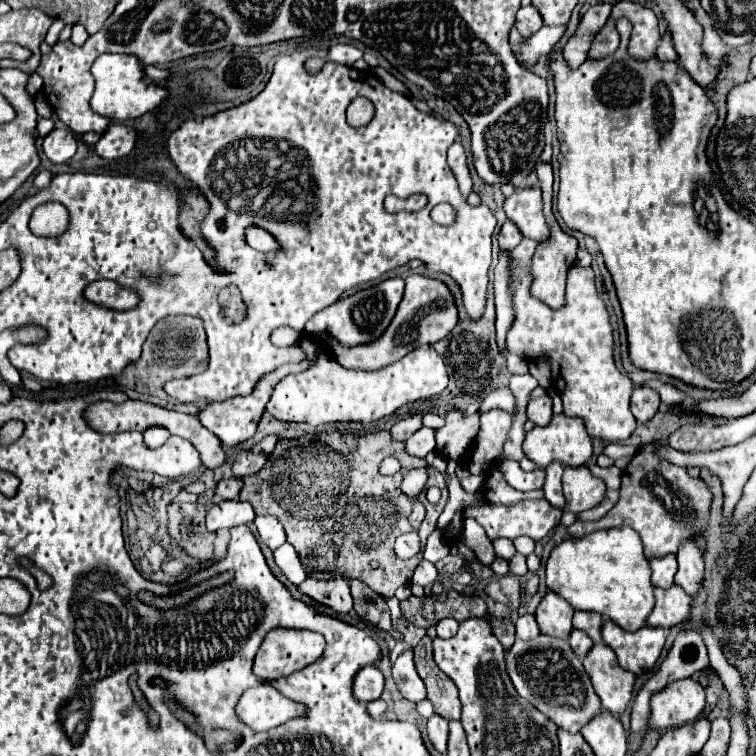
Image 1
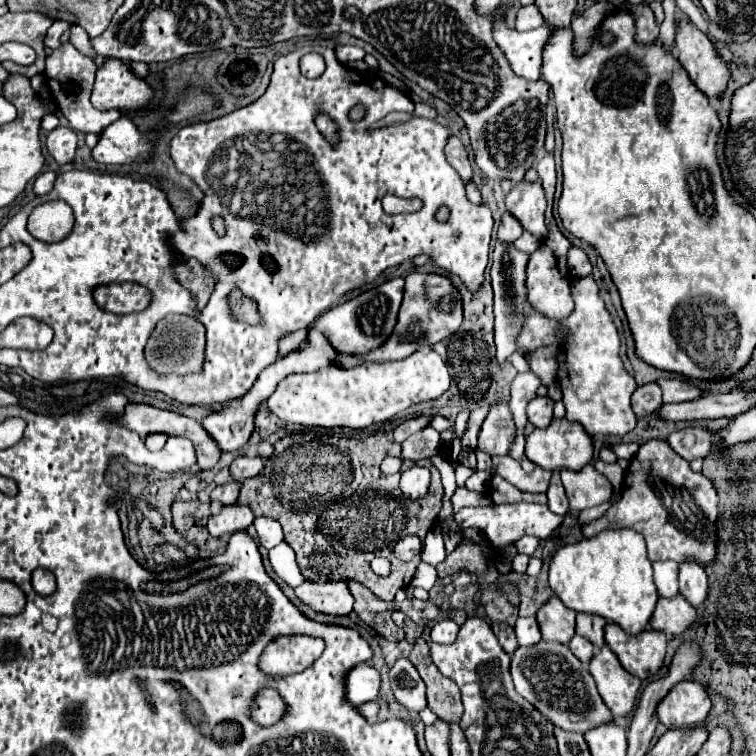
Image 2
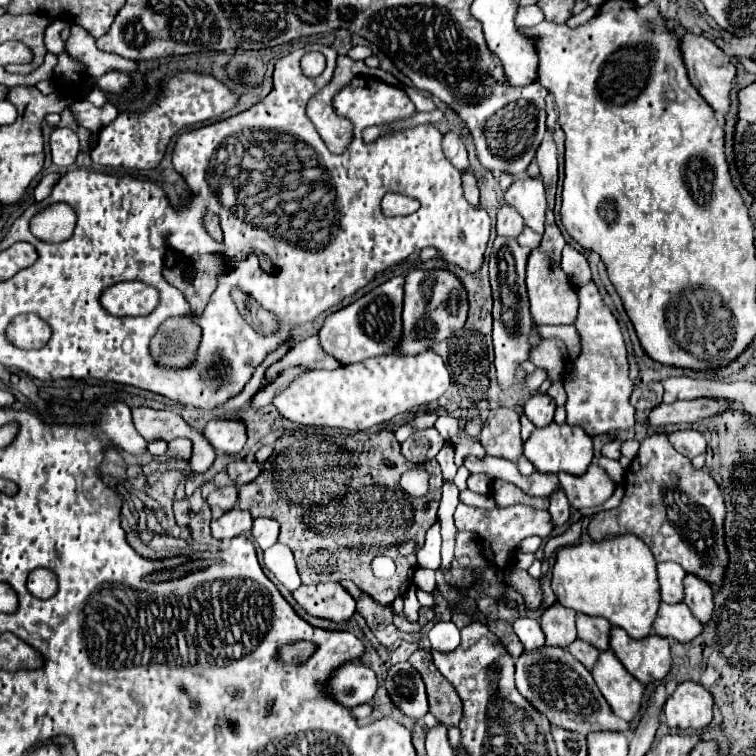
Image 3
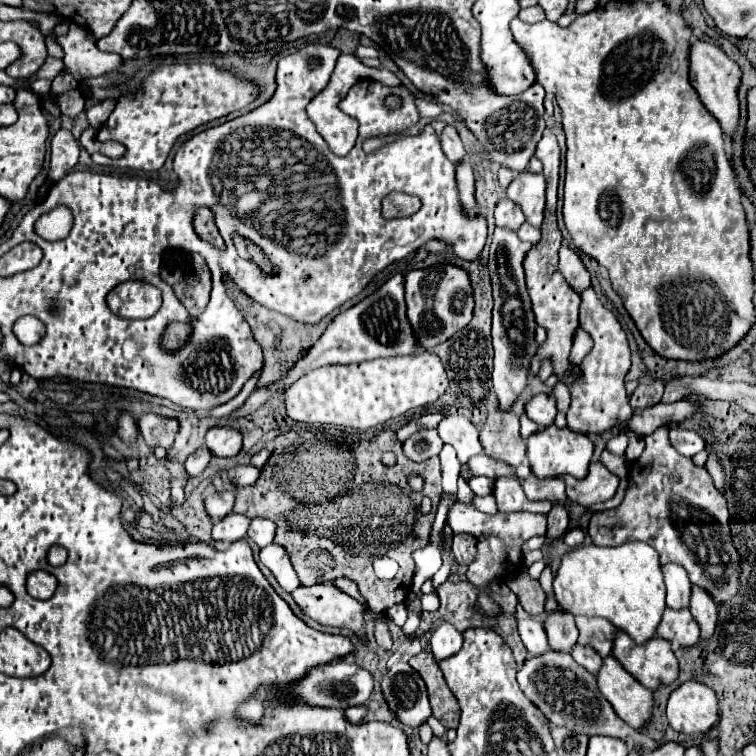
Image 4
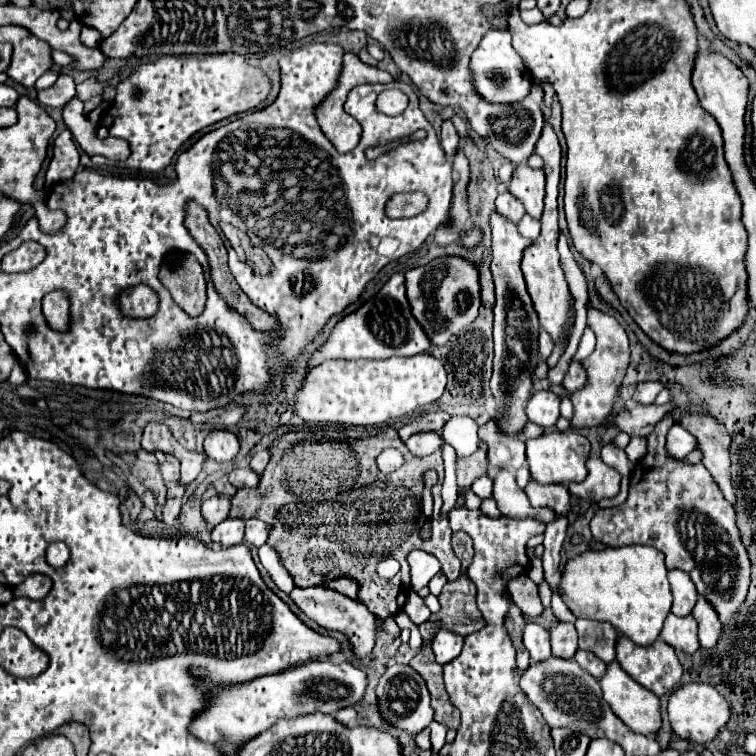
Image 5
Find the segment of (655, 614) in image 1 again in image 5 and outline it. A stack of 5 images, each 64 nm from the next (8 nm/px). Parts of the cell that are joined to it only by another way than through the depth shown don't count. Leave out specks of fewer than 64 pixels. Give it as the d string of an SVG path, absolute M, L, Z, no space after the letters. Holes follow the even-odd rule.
M668 616L668 620L664 622L664 628L660 632L660 638L670 644L672 648L676 650L682 650L684 654L694 654L700 644L698 644L698 624L692 616L684 616L684 618L678 618L678 616Z

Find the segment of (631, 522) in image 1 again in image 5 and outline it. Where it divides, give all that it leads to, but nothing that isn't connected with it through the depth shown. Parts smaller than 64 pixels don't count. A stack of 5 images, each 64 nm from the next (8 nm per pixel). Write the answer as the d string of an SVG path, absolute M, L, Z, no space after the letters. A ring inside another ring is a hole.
M672 414L662 418L654 430L648 434L648 452L642 460L636 462L636 470L630 478L630 494L622 506L598 510L590 522L590 530L594 540L600 540L612 548L626 546L626 544L648 544L664 552L668 570L684 570L690 574L692 582L700 596L704 596L712 608L716 610L722 624L730 624L738 616L738 608L746 600L748 586L750 586L750 558L748 550L740 540L740 530L736 524L734 506L722 496L718 484L714 482L712 474L704 468L704 464L686 464L680 462L664 450L664 436L668 428L674 424Z

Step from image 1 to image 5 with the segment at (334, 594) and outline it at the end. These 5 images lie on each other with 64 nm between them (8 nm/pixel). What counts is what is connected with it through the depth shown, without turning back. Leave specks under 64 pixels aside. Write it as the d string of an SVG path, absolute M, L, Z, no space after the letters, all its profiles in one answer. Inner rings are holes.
M314 586L314 588L294 588L290 592L292 602L310 618L314 620L318 626L326 628L326 630L336 630L348 636L348 642L352 646L352 652L358 658L364 658L366 654L372 652L374 642L376 642L376 632L384 630L390 632L394 636L398 636L402 632L402 628L396 624L394 618L386 618L386 620L378 620L372 612L368 612L368 608L364 604L360 604L358 600L352 600L344 594L338 594L334 590L328 590L324 586Z

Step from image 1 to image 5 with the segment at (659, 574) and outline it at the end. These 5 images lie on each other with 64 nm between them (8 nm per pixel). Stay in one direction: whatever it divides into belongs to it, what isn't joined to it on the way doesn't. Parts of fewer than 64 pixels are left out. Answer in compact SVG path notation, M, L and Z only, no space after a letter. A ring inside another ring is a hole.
M670 570L668 580L672 586L672 594L674 594L672 614L676 614L676 616L692 614L692 608L696 606L696 600L698 600L698 592L696 592L690 576L680 570L676 570L676 572Z

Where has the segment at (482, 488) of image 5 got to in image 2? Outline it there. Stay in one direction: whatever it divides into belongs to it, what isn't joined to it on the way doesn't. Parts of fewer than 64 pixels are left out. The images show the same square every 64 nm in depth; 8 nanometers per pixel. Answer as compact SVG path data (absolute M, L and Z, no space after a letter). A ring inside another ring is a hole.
M476 470L470 478L468 478L468 482L466 482L466 488L468 490L474 490L474 492L486 492L488 490L488 482L490 482L490 478L492 478L492 474L490 472L480 472L480 470Z

